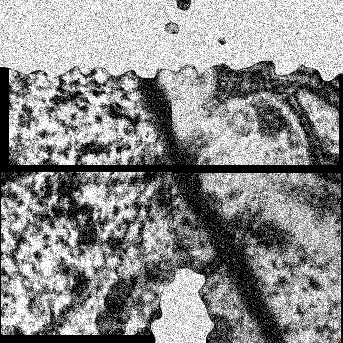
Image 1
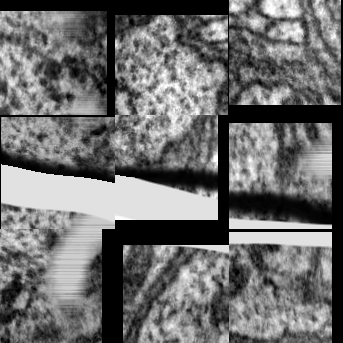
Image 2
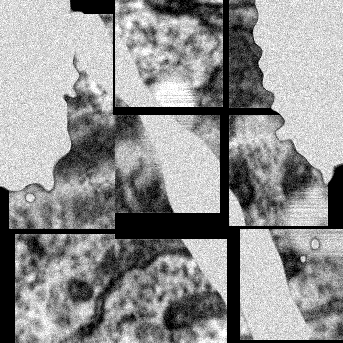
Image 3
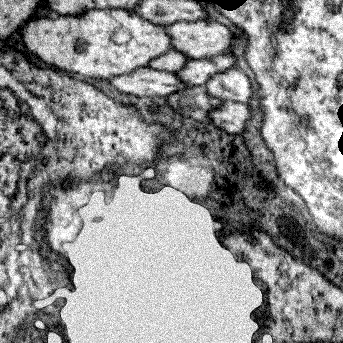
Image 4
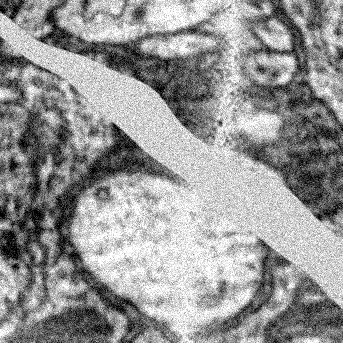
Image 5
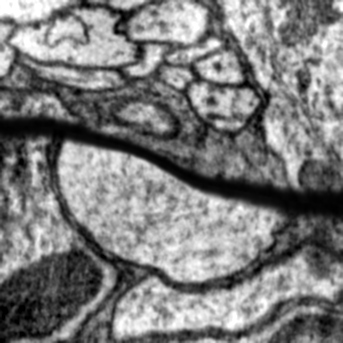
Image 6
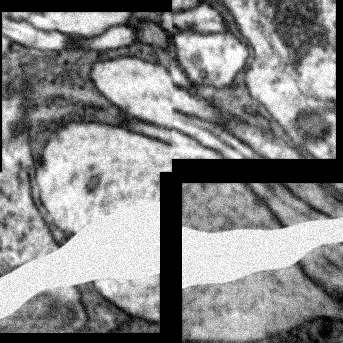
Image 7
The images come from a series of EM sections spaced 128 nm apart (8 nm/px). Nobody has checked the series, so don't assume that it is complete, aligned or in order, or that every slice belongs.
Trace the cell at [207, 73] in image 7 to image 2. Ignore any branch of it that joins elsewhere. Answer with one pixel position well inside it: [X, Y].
[281, 32]

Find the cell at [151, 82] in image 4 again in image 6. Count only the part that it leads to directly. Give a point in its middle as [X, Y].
[86, 81]

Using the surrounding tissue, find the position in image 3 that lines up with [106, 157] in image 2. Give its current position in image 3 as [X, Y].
[89, 136]

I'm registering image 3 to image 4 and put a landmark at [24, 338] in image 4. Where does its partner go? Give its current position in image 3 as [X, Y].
[52, 290]

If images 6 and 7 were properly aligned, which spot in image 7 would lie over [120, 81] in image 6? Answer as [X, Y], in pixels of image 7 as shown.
[121, 47]

